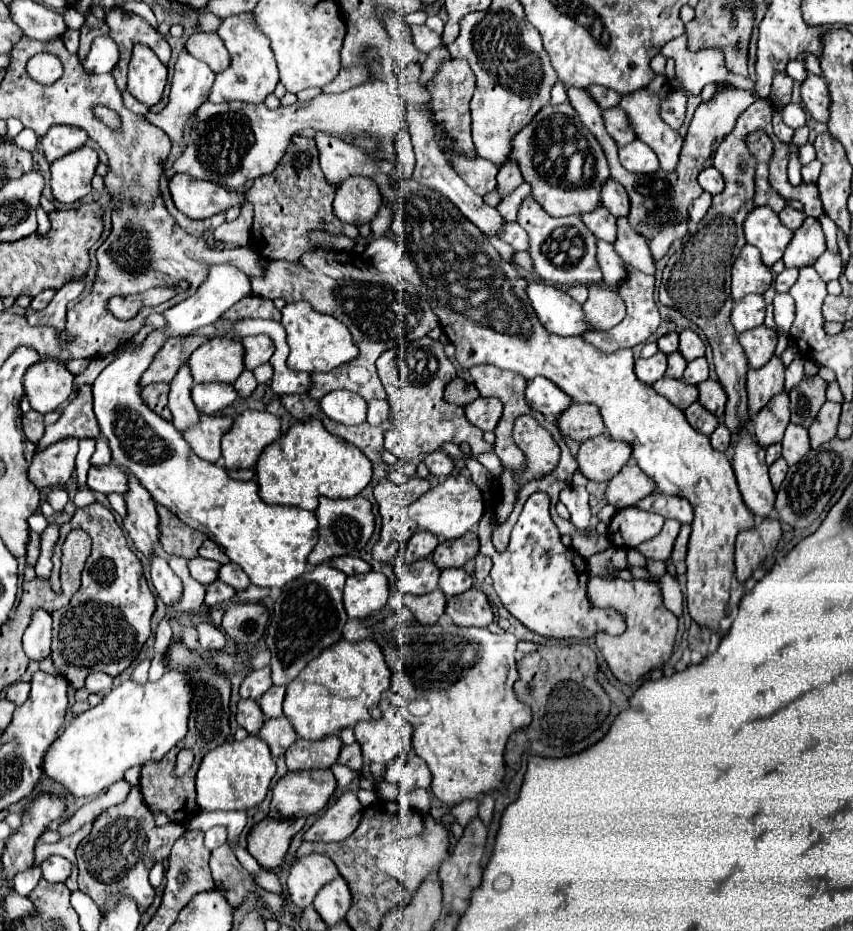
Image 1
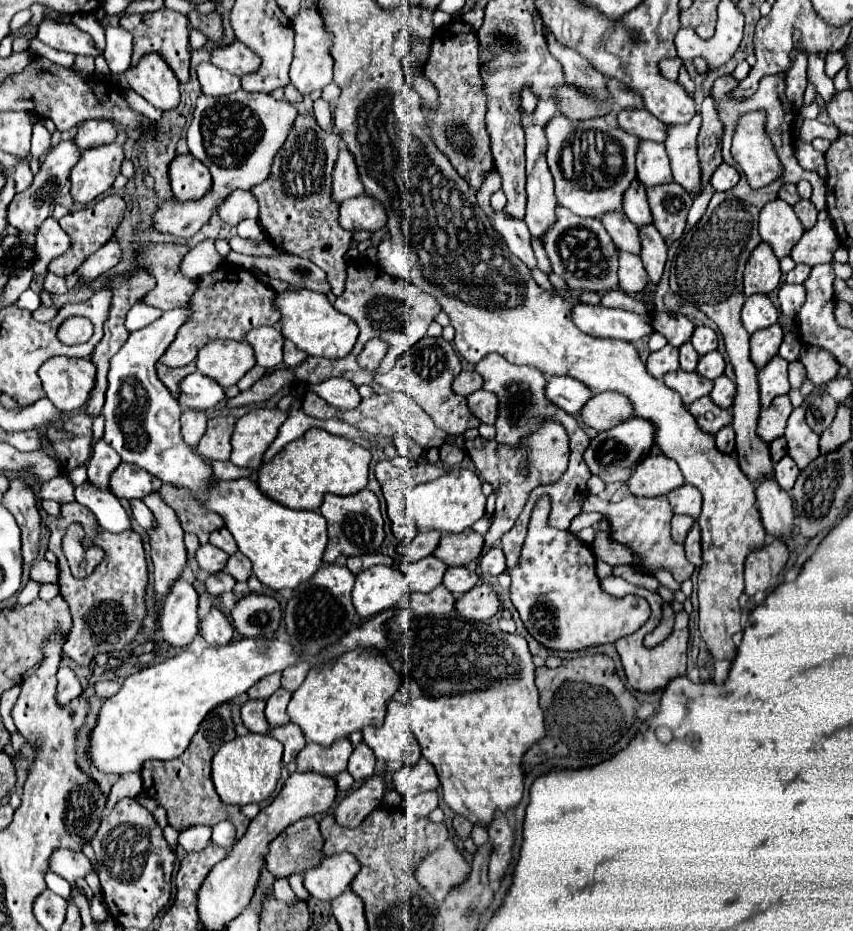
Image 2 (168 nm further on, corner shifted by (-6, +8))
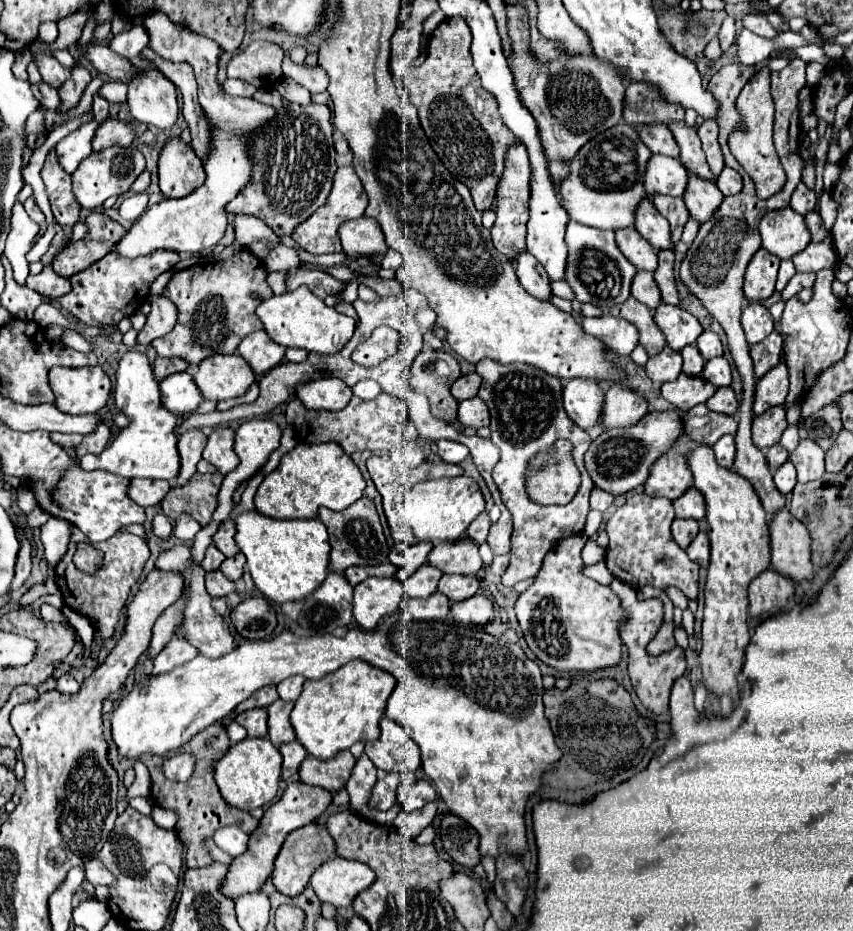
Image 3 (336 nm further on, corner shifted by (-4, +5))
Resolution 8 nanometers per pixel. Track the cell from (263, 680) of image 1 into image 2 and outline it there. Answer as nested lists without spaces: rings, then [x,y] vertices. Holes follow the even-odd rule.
[[[273,673],[261,681],[257,681],[247,693],[251,699],[269,699],[269,695],[273,695],[273,691],[279,689],[279,683],[281,681],[281,673]]]

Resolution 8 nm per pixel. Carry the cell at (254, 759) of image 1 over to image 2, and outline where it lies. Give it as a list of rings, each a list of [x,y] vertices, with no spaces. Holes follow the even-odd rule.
[[[249,733],[245,737],[235,737],[233,741],[221,745],[211,765],[211,779],[221,801],[239,807],[247,803],[267,801],[273,795],[281,775],[281,755],[283,745],[271,735]]]

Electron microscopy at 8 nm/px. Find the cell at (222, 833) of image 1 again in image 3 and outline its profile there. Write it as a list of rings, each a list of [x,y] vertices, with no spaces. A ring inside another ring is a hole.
[[[225,826],[225,828],[219,828],[213,836],[215,844],[227,852],[229,856],[237,858],[241,854],[247,852],[247,842],[249,842],[249,834],[245,834],[241,828],[233,828],[233,826]]]

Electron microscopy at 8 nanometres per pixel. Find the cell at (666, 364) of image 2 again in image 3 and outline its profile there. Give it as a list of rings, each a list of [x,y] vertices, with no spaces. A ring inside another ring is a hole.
[[[665,346],[659,356],[649,358],[649,362],[645,364],[645,372],[653,382],[665,384],[665,382],[675,380],[681,374],[681,364],[683,364],[681,354]]]

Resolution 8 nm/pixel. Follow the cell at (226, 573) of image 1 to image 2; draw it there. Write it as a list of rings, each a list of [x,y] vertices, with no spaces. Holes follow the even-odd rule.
[[[235,553],[229,557],[225,567],[237,581],[247,581],[251,577],[251,561],[243,553]]]

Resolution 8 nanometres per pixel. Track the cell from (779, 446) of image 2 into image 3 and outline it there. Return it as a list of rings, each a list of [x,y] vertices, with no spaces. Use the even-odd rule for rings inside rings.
[[[775,444],[767,450],[767,464],[771,468],[771,472],[775,472],[779,466],[783,466],[787,460],[789,460],[789,452],[781,446],[781,444]]]

